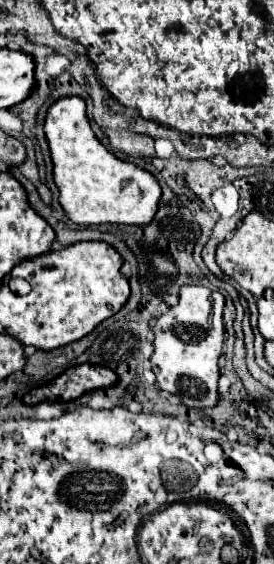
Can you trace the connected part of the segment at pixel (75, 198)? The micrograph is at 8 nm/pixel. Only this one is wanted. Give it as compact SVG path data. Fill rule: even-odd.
M67 97L57 101L45 119L45 135L53 159L53 177L59 187L59 201L67 217L77 225L147 225L159 209L159 181L145 169L115 157L91 131L85 101Z

